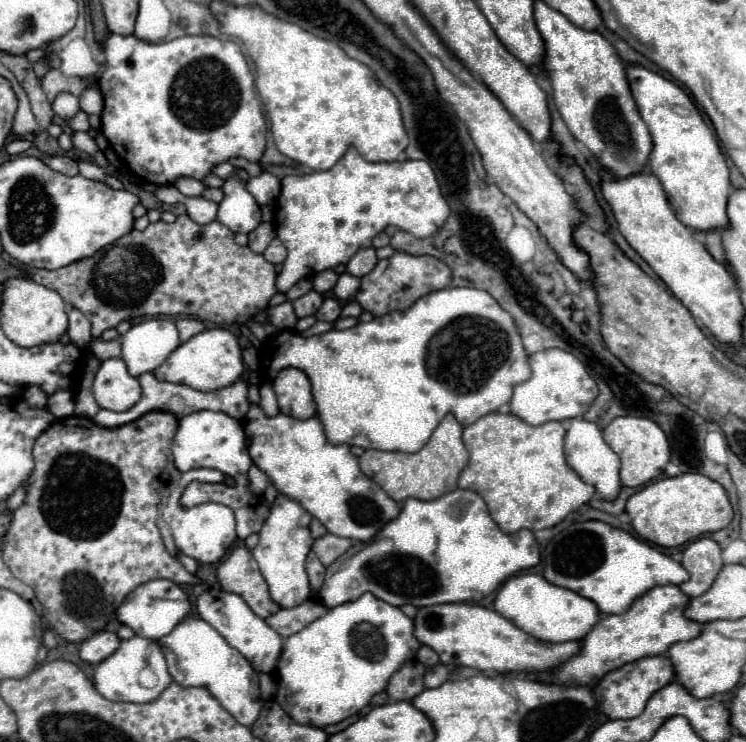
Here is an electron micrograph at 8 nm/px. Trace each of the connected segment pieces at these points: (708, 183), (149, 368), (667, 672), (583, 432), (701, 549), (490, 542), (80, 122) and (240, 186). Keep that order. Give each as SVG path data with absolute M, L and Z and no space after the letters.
M626 64L626 78L640 116L652 134L654 146L648 158L649 169L700 224L709 228L726 228L730 174L726 158L716 142L716 134L708 128L690 96L676 82L640 64Z
M150 318L132 326L122 338L122 360L132 376L154 372L178 346L178 328L172 320Z
M646 656L640 658L636 662L624 664L618 670L608 672L596 686L594 686L594 696L600 704L600 710L616 720L616 718L636 718L638 714L642 714L646 702L650 700L650 696L654 692L658 692L660 688L668 686L670 680L674 680L674 666L666 656Z
M574 418L568 426L566 432L566 442L564 442L564 452L566 452L566 462L568 466L588 484L592 484L596 488L596 492L600 494L602 500L614 500L618 498L620 492L620 458L616 456L616 452L612 452L612 448L604 442L602 438L602 430L594 424L588 422L584 418Z
M698 538L690 542L684 550L682 566L690 572L690 580L680 584L680 590L690 598L704 594L724 566L718 542L712 538Z
M460 490L444 494L442 498L424 502L418 498L408 498L402 504L400 516L388 522L364 550L354 554L340 568L326 570L324 584L320 588L320 602L326 608L360 598L364 592L372 592L376 598L392 604L404 606L412 604L416 608L446 604L446 602L480 602L484 596L492 594L504 580L520 570L528 570L540 564L540 546L530 530L520 530L506 534L490 518L490 512L480 494L474 490Z
M76 112L72 118L66 120L66 124L68 124L72 130L82 130L82 132L88 132L88 130L90 130L88 116L86 116L84 112Z
M228 176L224 178L222 192L224 198L218 204L216 220L230 228L234 234L252 232L262 222L262 216L258 202L246 188L246 182L240 176Z

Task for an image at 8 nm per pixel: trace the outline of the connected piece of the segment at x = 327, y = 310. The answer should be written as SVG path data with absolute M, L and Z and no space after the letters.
M324 298L324 304L316 312L316 318L326 320L326 322L334 322L334 320L338 320L340 310L342 310L342 304L336 298Z

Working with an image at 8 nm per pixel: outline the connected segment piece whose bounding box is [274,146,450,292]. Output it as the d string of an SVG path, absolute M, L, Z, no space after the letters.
M350 146L330 170L282 178L274 226L288 256L276 288L288 292L300 278L346 264L360 248L372 246L372 238L386 226L396 226L416 238L428 238L444 226L448 216L450 206L426 160L368 162Z

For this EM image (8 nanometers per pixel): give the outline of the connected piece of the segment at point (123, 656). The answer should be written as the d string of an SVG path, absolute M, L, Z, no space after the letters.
M142 636L122 640L120 648L112 656L102 660L94 670L96 690L104 698L114 700L114 702L136 702L136 704L152 702L152 700L156 700L156 696L160 696L160 692L170 682L172 682L172 678L168 674L166 660L164 660L160 646L156 644L156 640L142 638Z

